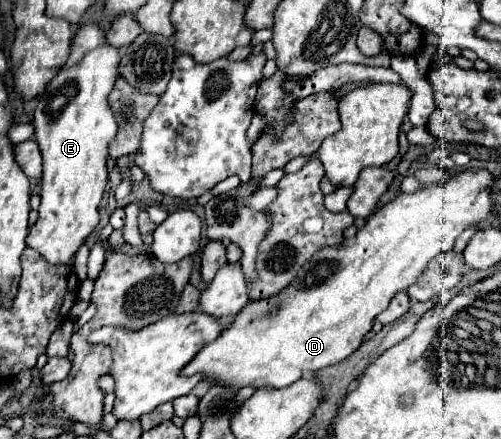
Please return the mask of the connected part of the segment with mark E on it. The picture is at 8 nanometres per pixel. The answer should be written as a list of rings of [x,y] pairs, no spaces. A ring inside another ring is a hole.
[[[85,23],[73,43],[67,63],[61,73],[47,85],[47,91],[39,97],[39,105],[35,109],[35,141],[43,155],[43,177],[41,177],[41,205],[39,219],[29,229],[27,247],[41,253],[51,265],[67,265],[77,255],[79,247],[87,241],[89,233],[99,223],[99,203],[107,187],[107,157],[109,157],[109,141],[117,133],[117,121],[107,105],[107,95],[115,85],[115,77],[119,77],[119,49],[105,43],[105,33],[95,23]]]

